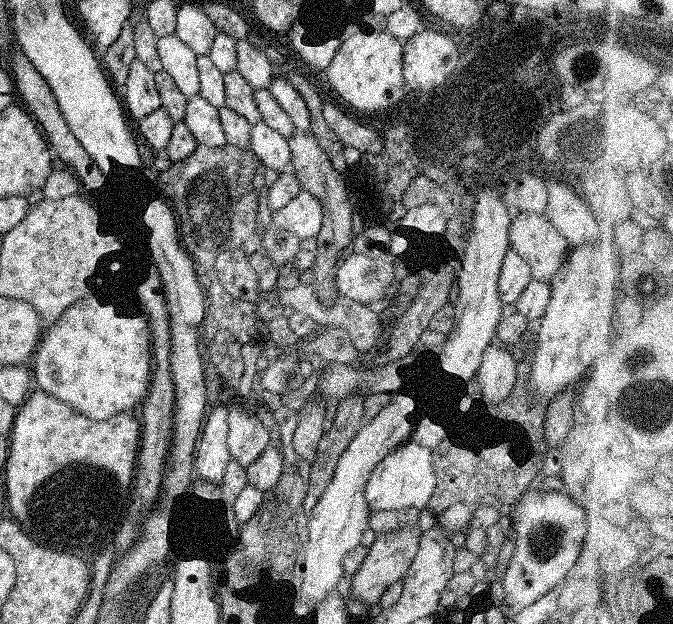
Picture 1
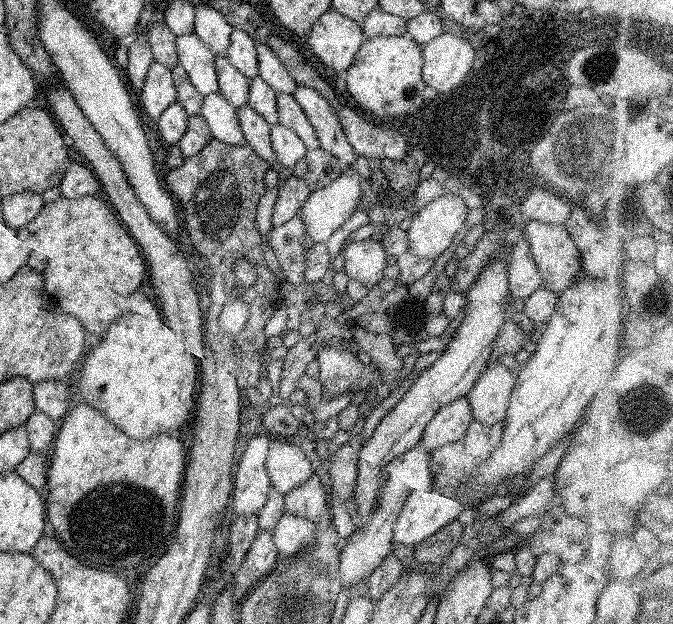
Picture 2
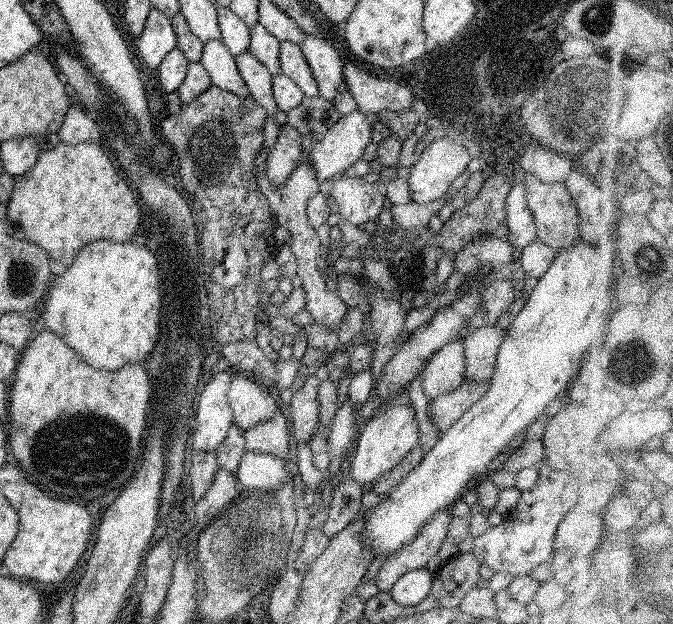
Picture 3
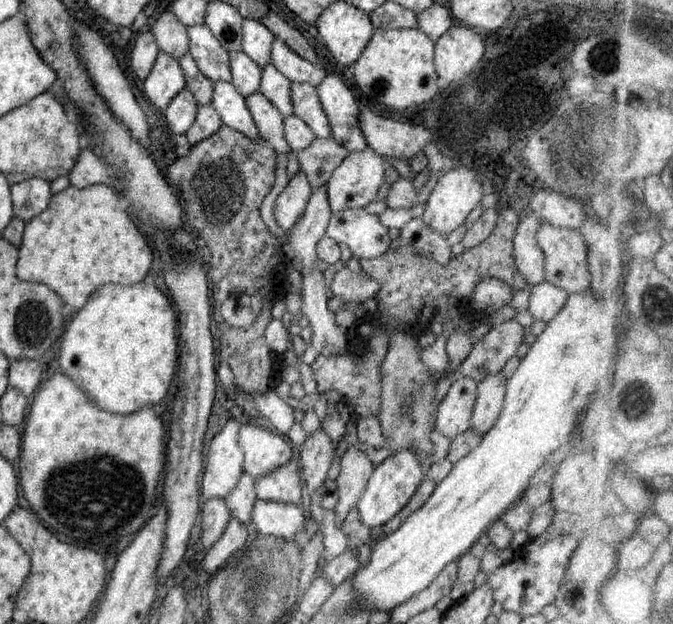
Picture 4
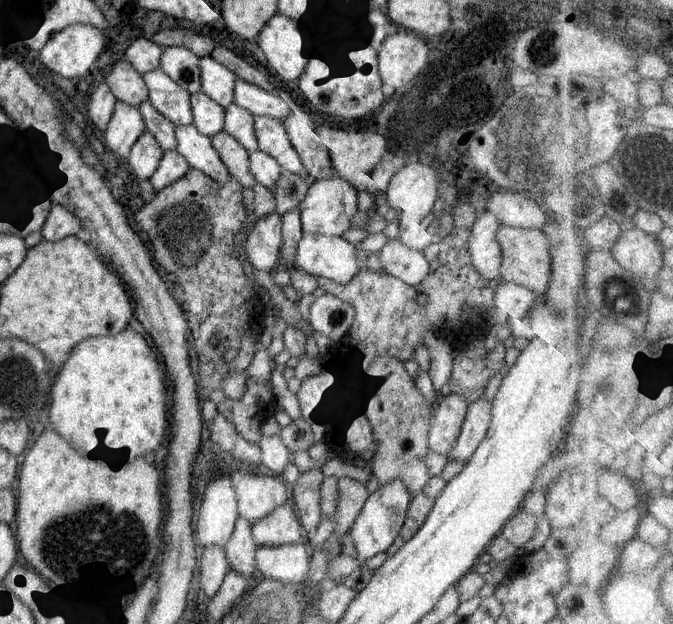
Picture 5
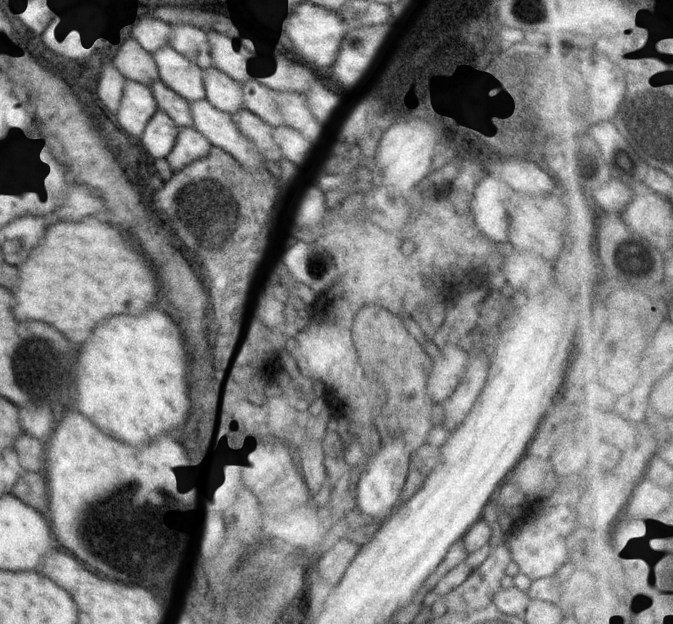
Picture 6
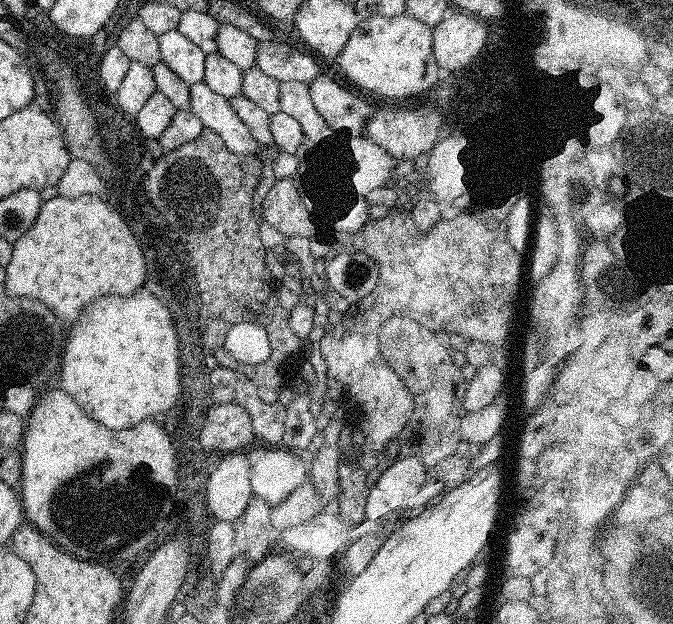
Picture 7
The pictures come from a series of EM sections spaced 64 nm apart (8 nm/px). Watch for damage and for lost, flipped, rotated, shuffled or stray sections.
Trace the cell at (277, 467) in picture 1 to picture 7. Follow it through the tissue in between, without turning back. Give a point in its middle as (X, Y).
(305, 503)

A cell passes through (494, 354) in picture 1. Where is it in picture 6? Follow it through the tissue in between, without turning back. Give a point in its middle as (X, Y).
(458, 407)

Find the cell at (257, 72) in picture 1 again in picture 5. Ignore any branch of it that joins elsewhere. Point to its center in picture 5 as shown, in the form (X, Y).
(259, 103)

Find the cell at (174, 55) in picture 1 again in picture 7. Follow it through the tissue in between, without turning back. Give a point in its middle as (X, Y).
(177, 51)

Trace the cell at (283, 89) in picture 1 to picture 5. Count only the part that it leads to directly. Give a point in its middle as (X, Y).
(313, 145)

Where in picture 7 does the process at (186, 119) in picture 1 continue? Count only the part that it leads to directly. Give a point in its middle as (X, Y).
(216, 112)

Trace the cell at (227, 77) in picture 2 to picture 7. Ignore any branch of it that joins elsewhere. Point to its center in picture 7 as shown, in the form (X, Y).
(222, 76)

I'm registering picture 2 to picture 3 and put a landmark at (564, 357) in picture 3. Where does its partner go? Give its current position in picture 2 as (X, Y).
(572, 406)

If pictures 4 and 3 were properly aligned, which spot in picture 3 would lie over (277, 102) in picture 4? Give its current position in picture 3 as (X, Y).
(270, 63)

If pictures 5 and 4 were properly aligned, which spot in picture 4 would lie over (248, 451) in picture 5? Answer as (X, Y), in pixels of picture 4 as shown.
(261, 415)

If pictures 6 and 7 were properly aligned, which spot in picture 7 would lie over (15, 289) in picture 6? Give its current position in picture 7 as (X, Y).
(4, 262)

